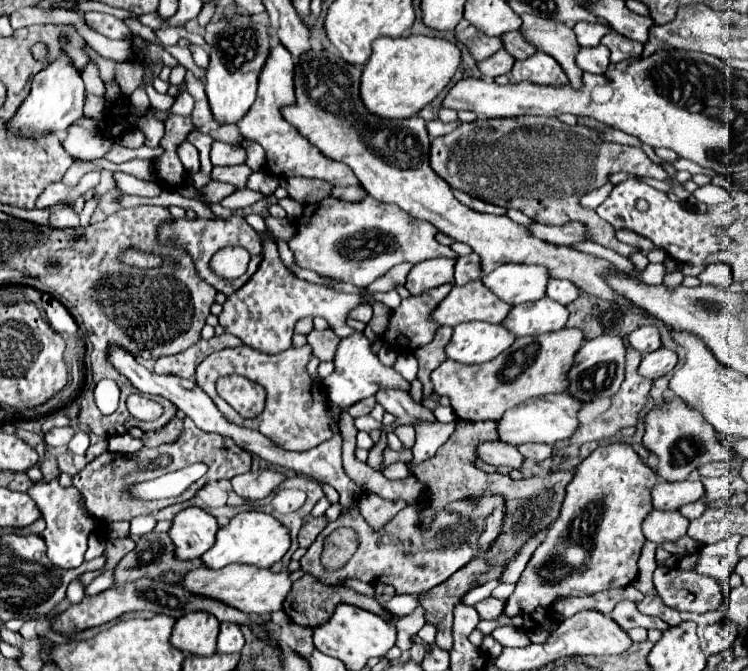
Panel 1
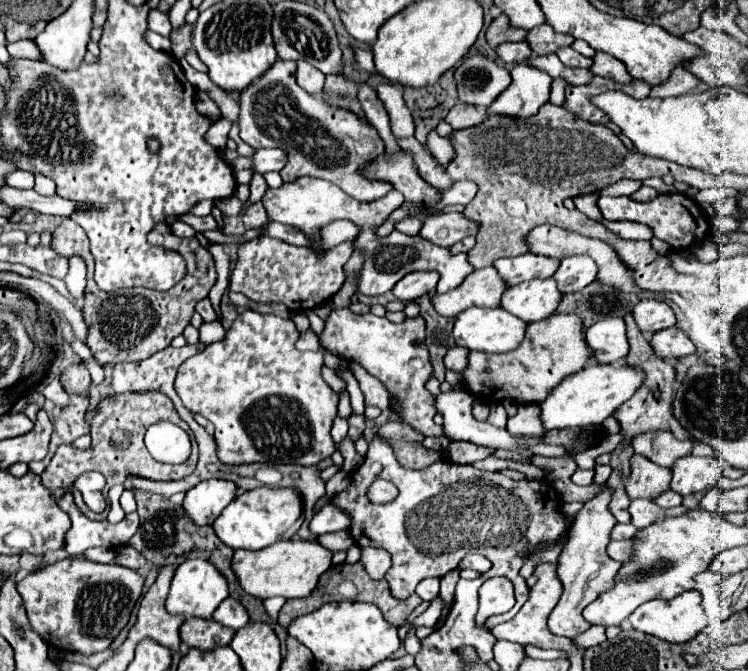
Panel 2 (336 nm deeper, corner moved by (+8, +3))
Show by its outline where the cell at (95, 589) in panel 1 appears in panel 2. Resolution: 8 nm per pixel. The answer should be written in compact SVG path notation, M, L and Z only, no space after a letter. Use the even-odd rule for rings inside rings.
M188 559L182 565L178 565L174 571L170 601L166 601L166 611L170 615L212 619L212 613L226 597L228 597L228 585L226 585L226 579L216 571L216 567L204 559Z

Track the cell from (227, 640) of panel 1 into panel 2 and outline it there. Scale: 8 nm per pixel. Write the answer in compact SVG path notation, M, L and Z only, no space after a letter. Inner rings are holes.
M228 597L228 599L224 599L220 603L220 607L214 611L212 619L218 621L220 625L226 625L226 627L234 629L234 631L246 627L246 623L250 621L248 613L244 611L244 607L236 599L232 599L232 597Z

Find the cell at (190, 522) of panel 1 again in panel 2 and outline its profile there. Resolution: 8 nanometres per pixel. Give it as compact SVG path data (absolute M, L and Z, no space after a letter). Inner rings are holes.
M208 479L186 493L182 507L194 525L212 525L224 507L234 499L234 491L236 485L230 481Z

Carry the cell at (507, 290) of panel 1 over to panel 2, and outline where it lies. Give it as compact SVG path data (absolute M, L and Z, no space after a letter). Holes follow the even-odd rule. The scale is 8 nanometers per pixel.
M524 253L518 257L494 261L494 267L500 273L500 277L506 281L506 285L518 285L532 279L548 279L556 273L558 265L560 265L558 259L534 253Z

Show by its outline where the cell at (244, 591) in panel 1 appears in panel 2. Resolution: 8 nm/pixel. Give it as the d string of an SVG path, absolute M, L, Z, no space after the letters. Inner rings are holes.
M290 539L290 541L274 543L260 551L244 551L244 549L236 551L232 557L232 571L236 573L240 587L256 599L276 596L296 599L308 596L308 593L316 587L320 575L326 569L330 569L330 561L332 561L332 553L324 549L320 543Z

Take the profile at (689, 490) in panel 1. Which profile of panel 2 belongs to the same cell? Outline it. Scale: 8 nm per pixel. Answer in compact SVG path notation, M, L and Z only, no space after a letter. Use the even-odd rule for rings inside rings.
M682 457L672 465L670 489L680 495L692 495L704 489L712 489L722 477L720 463L714 457Z

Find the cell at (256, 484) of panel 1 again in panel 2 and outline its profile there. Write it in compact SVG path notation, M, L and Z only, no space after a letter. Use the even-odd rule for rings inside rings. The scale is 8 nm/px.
M246 309L244 313L240 313L236 317L236 321L232 323L232 327L226 331L226 337L210 343L202 353L186 359L186 363L180 365L178 375L176 375L176 393L180 395L182 403L186 409L190 409L192 413L198 413L202 417L206 417L214 427L216 427L216 445L218 445L218 459L224 465L246 465L246 463L268 463L268 465L280 465L280 463L292 463L292 465L318 465L322 459L332 457L338 447L334 445L334 439L330 437L330 427L332 427L332 419L338 413L336 405L338 405L338 393L332 391L332 387L322 379L320 369L324 365L322 361L322 353L302 353L296 349L296 341L300 337L300 331L296 329L292 319L282 319L278 315L262 315L256 311Z

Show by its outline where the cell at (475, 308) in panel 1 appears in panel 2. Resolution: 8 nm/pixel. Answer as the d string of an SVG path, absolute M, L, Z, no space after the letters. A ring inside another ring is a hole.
M494 267L476 269L466 277L466 281L442 295L432 295L434 309L444 317L456 317L468 307L498 307L506 283Z

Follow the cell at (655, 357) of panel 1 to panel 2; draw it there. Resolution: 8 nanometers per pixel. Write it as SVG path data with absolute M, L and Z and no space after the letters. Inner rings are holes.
M670 327L654 333L650 337L650 347L654 349L654 355L662 357L664 361L676 361L684 355L694 353L692 341L678 327Z

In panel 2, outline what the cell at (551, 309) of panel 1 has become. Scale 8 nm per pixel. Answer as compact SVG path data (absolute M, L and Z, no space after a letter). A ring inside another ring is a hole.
M550 277L508 287L502 295L502 307L522 321L534 323L550 317L556 311L560 299L562 293L556 289L556 281Z

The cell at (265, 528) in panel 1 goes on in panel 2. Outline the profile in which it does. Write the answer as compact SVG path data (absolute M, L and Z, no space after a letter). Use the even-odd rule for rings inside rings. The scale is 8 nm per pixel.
M258 487L252 491L242 493L236 497L222 515L214 521L214 531L218 539L228 545L230 549L250 549L258 551L272 543L292 539L300 525L304 521L302 513L302 501L298 491L294 489L270 489L270 487Z

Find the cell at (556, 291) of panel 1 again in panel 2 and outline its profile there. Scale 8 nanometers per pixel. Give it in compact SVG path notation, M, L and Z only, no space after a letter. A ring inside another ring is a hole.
M566 257L560 261L558 271L554 273L554 281L558 283L560 293L574 293L584 289L596 279L596 263L590 257Z

